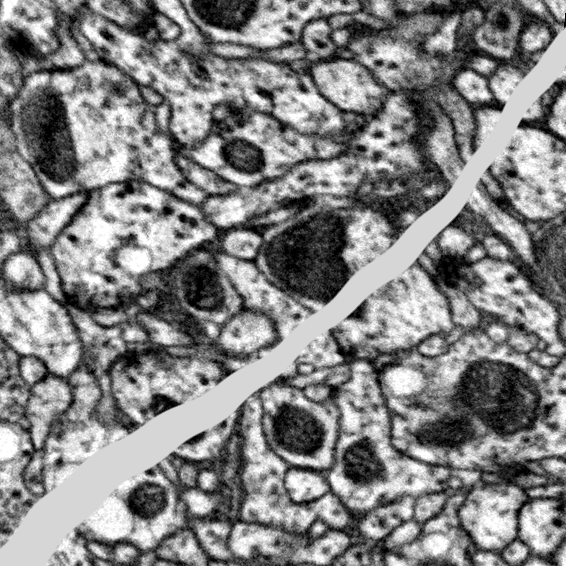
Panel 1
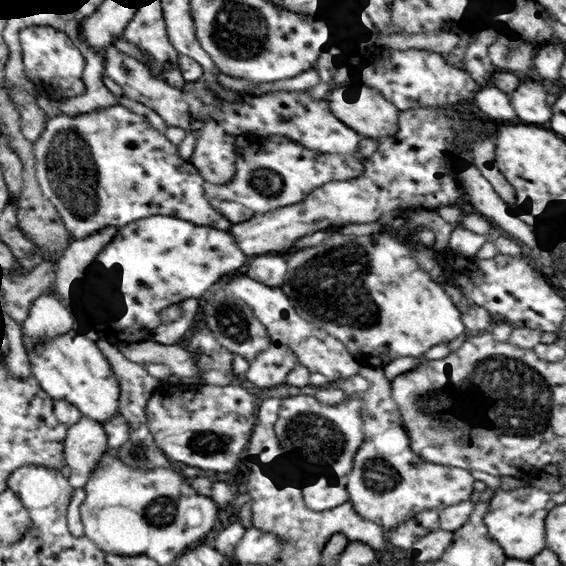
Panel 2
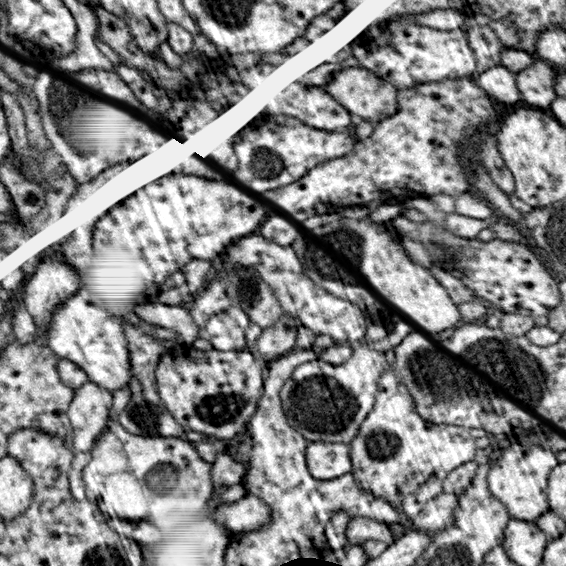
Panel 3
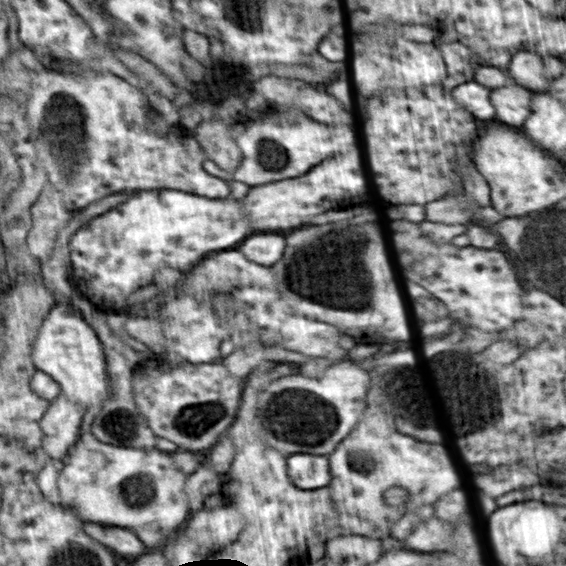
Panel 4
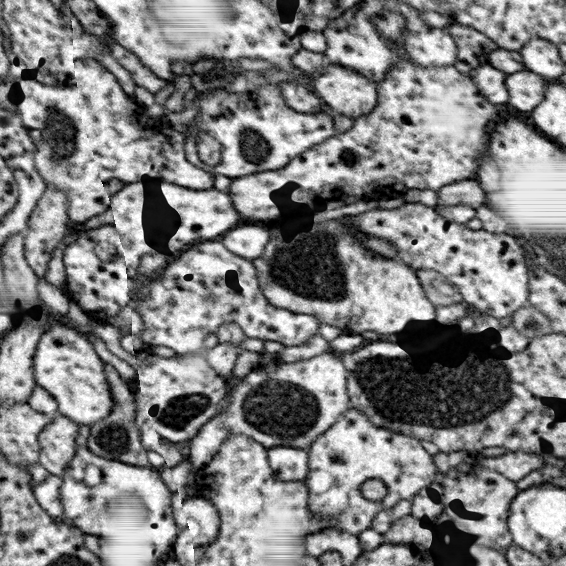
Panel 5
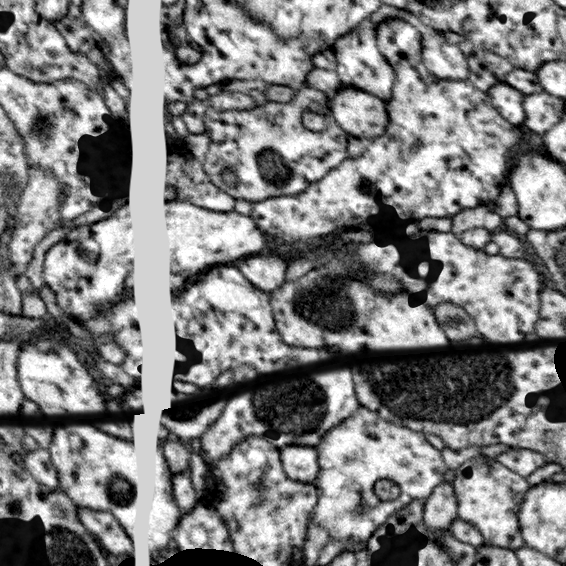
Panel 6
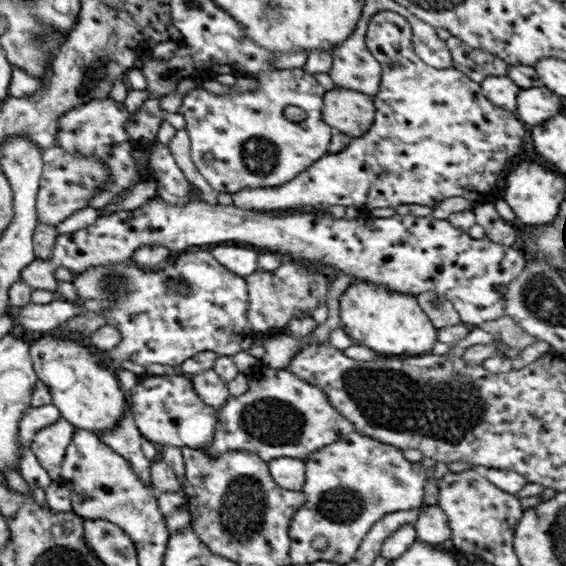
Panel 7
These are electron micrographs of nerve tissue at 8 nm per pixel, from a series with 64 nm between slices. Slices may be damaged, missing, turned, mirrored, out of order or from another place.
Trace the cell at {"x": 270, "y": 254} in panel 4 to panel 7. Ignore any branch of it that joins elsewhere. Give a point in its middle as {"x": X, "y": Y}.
{"x": 240, "y": 260}

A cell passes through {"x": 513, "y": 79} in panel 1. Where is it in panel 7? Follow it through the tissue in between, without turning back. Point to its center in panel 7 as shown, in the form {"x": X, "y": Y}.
{"x": 534, "y": 105}

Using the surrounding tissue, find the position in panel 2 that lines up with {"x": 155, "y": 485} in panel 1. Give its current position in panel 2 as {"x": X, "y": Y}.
{"x": 170, "y": 495}

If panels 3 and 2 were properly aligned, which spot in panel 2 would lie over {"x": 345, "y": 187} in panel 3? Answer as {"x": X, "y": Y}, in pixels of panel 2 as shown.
{"x": 349, "y": 206}

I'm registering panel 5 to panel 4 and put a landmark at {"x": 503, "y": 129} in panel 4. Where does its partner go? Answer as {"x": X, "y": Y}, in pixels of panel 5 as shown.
{"x": 514, "y": 114}

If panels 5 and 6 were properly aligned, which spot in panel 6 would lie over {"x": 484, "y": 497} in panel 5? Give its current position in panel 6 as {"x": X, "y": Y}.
{"x": 495, "y": 493}

